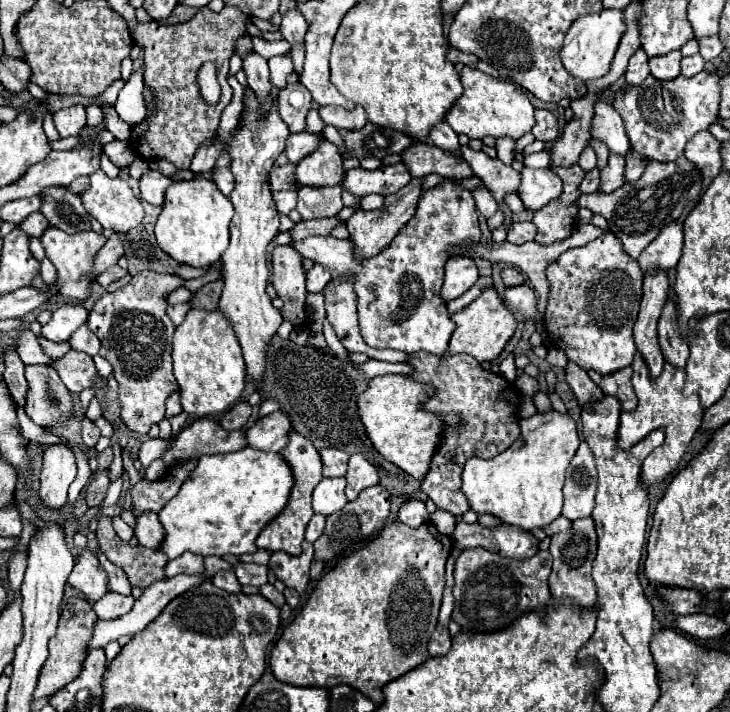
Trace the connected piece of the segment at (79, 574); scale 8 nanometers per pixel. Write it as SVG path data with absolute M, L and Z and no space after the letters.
M82 533L74 535L74 547L78 549L76 565L68 577L68 585L78 589L88 601L100 599L108 591L106 583L106 571L100 565L94 551L88 549L88 539Z

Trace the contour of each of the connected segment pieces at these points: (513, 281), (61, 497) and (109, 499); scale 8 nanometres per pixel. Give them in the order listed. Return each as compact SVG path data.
M508 267L508 269L504 269L504 271L502 271L502 281L504 281L506 287L516 287L516 285L526 283L524 275L522 275L516 267Z
M64 443L44 447L44 467L40 473L40 499L54 511L66 503L68 487L76 477L76 457Z
M120 475L118 479L110 481L110 489L108 489L108 495L106 495L104 503L100 505L100 509L102 509L102 507L108 507L108 505L116 505L116 503L118 503L118 499L120 499L120 491L122 491L122 475Z

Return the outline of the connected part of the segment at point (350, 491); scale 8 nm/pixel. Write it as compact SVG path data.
M352 455L348 461L346 481L348 481L346 497L348 497L348 501L354 501L362 489L378 483L378 471L362 455Z

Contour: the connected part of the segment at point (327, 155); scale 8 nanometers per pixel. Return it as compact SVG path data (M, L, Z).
M322 139L318 149L306 155L296 165L296 181L300 185L338 185L344 177L342 159L338 147L328 139Z

